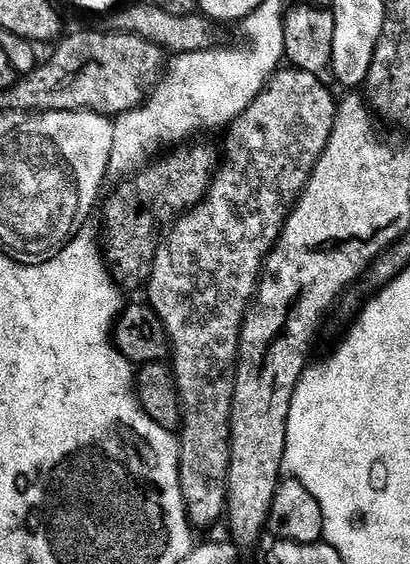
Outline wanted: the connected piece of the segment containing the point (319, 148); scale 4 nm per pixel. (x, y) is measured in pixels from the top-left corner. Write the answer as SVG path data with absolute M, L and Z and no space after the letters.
M294 69L276 70L267 80L263 90L244 109L241 114L234 119L226 128L227 140L223 143L223 164L218 164L210 182L209 193L205 194L186 213L180 214L179 219L171 227L171 232L167 236L162 236L161 242L156 246L154 256L149 264L151 280L147 283L146 302L161 317L165 325L167 335L171 339L171 349L173 352L173 374L175 384L179 390L179 401L181 404L181 434L179 440L179 484L183 494L183 505L187 515L187 522L192 528L211 527L215 522L224 518L227 509L227 470L231 464L231 406L233 405L233 393L235 392L235 365L239 358L239 331L243 328L243 318L246 317L249 308L257 294L260 278L263 274L263 265L267 261L271 250L275 248L275 242L279 240L279 235L283 231L283 226L287 223L287 217L291 214L294 206L299 201L307 182L311 180L313 169L333 133L335 124L335 113L337 110L337 99L331 96L329 88L323 84L324 80L313 73L296 71Z

